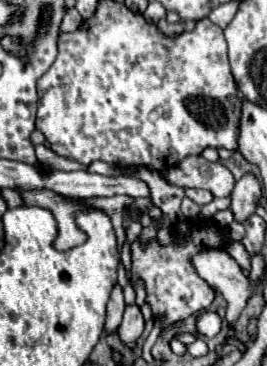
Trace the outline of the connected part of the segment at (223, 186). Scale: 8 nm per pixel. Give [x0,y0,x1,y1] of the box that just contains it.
[164,156,236,196]

